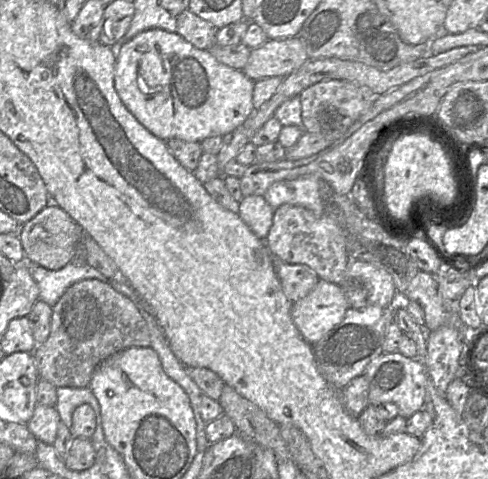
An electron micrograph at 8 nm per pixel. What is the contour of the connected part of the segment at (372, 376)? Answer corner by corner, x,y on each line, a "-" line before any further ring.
399,352
383,353
366,366
363,374
369,383
370,405
392,403
397,413
406,419
422,409
426,394
426,370
420,361

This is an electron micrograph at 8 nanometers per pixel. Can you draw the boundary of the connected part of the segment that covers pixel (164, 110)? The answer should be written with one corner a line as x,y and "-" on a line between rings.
158,28
143,31
118,47
114,86
123,104
134,117
165,142
177,138
201,143
209,137
223,137
242,126
254,111
254,81
242,70
222,64
209,50
196,48
177,32

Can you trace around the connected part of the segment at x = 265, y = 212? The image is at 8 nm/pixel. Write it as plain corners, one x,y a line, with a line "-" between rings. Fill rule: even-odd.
243,197
239,204
238,214
253,233
265,241
273,223
274,209
264,197

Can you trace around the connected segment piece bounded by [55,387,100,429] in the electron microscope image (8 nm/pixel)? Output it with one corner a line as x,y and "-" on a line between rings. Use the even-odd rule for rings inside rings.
57,387
56,392
57,402
55,408
58,411
60,420
68,429
72,428
72,414
79,405
89,404
95,415
96,412
94,407
100,407
96,397
89,387

